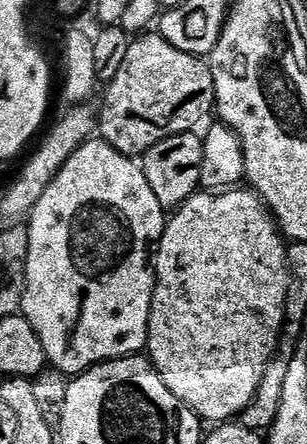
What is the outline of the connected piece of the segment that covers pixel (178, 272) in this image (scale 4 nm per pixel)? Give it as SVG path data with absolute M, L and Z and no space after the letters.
M245 186L228 190L198 190L194 196L182 204L168 217L165 233L155 245L155 283L153 285L153 301L149 311L149 342L147 356L158 374L167 382L167 390L179 398L202 421L229 422L240 417L241 412L255 398L259 390L259 382L263 382L263 374L279 348L281 328L285 324L285 310L290 301L289 282L289 250L287 241L277 227L273 213L266 208L260 196Z

